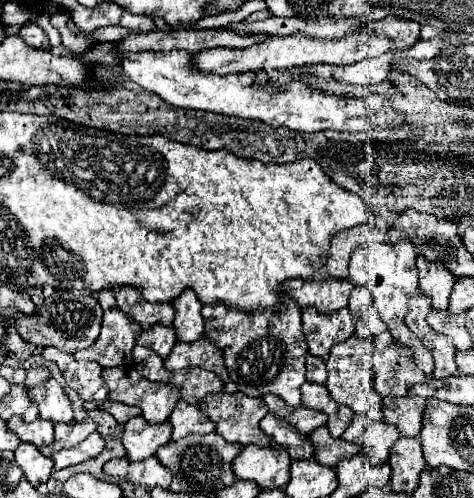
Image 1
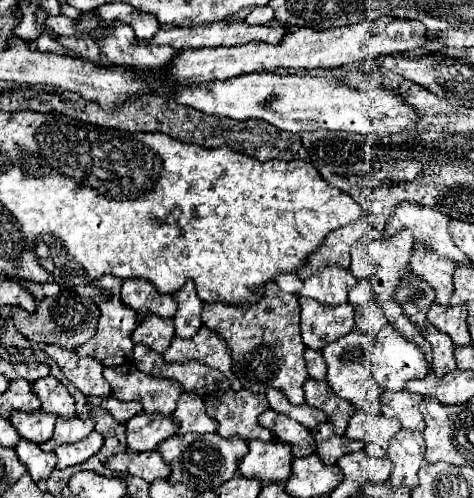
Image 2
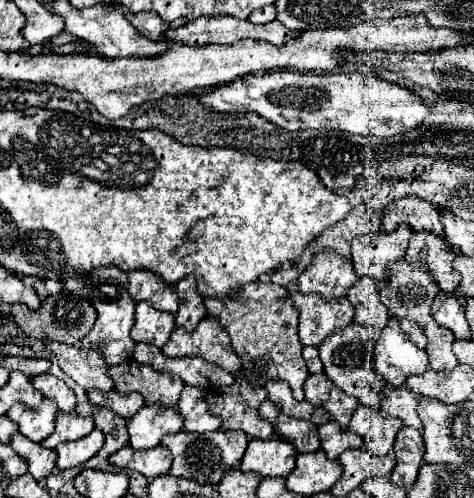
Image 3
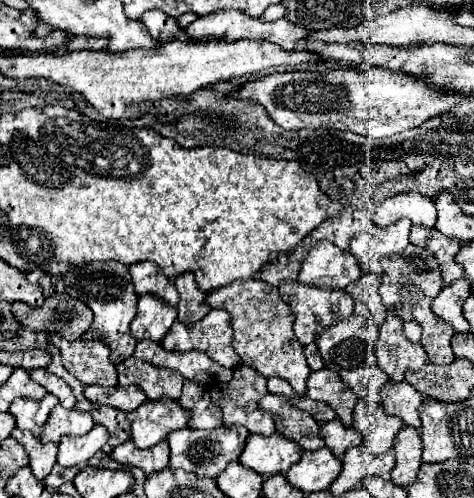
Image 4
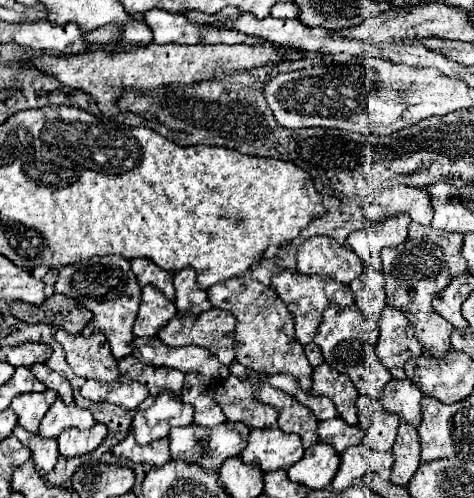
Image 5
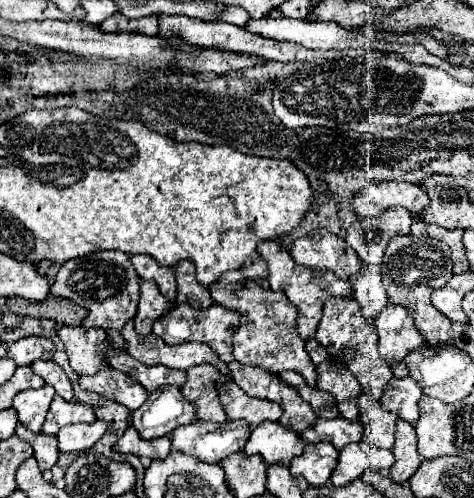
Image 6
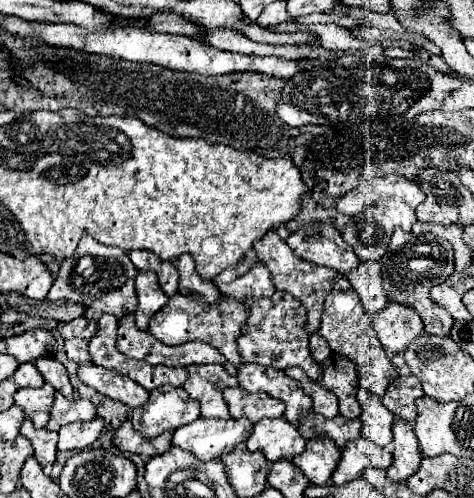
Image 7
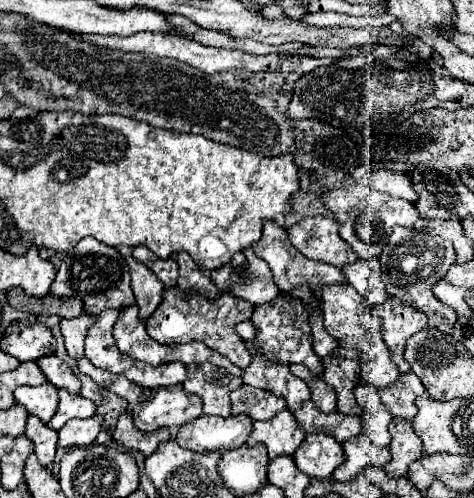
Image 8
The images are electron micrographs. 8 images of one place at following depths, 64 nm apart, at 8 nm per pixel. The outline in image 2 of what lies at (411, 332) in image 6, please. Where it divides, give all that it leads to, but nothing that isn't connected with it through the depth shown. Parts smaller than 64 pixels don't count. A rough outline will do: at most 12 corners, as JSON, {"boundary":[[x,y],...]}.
{"boundary":[[392,324],[378,332],[370,368],[382,390],[428,374],[414,342]]}

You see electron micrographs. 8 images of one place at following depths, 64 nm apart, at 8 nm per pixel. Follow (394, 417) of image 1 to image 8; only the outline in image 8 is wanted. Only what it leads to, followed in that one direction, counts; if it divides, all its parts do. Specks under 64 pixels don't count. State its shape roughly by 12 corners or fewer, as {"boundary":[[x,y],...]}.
{"boundary":[[414,372],[380,390],[392,416],[412,420],[424,386]]}

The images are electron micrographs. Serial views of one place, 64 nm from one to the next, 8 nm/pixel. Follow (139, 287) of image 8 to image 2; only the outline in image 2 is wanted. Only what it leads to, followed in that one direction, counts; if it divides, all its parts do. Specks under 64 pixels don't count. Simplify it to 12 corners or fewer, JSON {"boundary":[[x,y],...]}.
{"boundary":[[140,316],[132,340],[164,352],[174,338],[172,320]]}

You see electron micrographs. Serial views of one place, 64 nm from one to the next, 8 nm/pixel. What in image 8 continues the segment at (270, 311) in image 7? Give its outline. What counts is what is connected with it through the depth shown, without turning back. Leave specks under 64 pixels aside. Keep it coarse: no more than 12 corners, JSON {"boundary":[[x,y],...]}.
{"boundary":[[290,294],[254,308],[248,350],[280,364],[322,360],[312,348],[308,312]]}

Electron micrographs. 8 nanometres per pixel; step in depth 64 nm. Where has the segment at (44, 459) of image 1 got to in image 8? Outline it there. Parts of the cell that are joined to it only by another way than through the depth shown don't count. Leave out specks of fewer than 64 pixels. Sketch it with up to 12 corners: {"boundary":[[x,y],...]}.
{"boundary":[[28,416],[26,436],[42,466],[56,454],[58,432]]}

